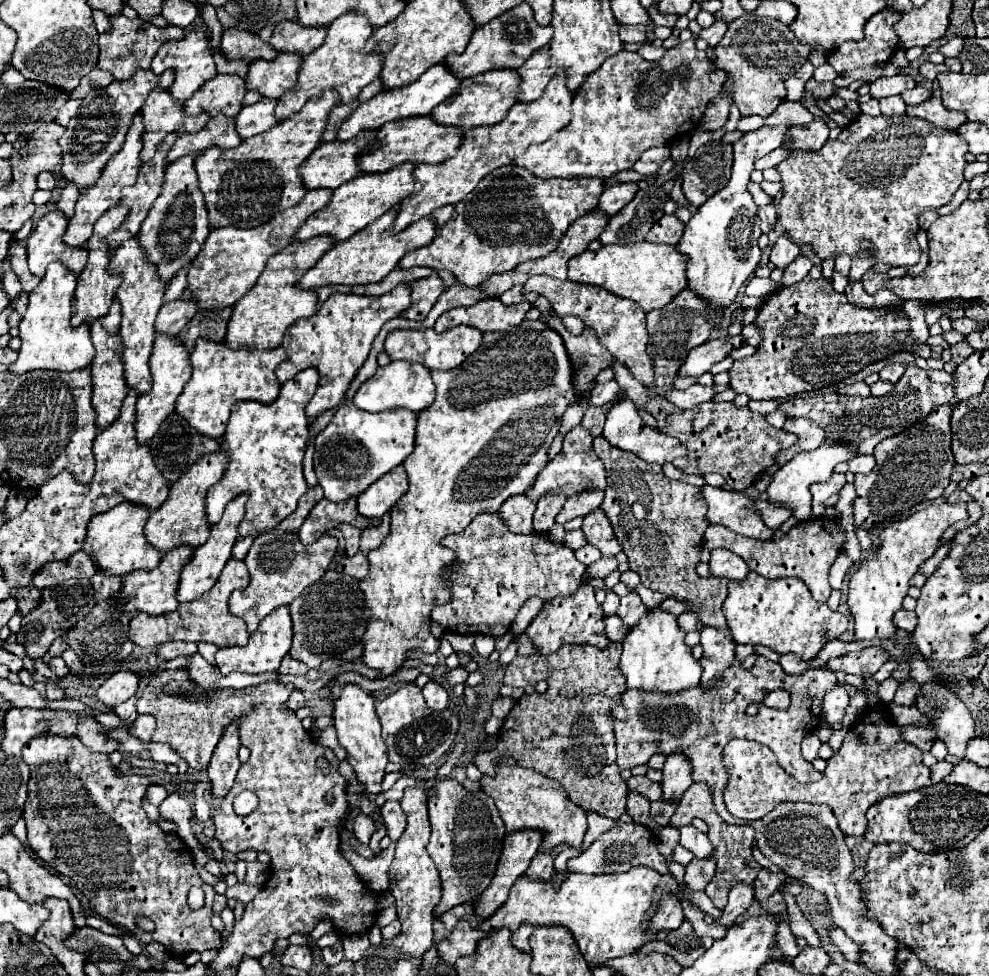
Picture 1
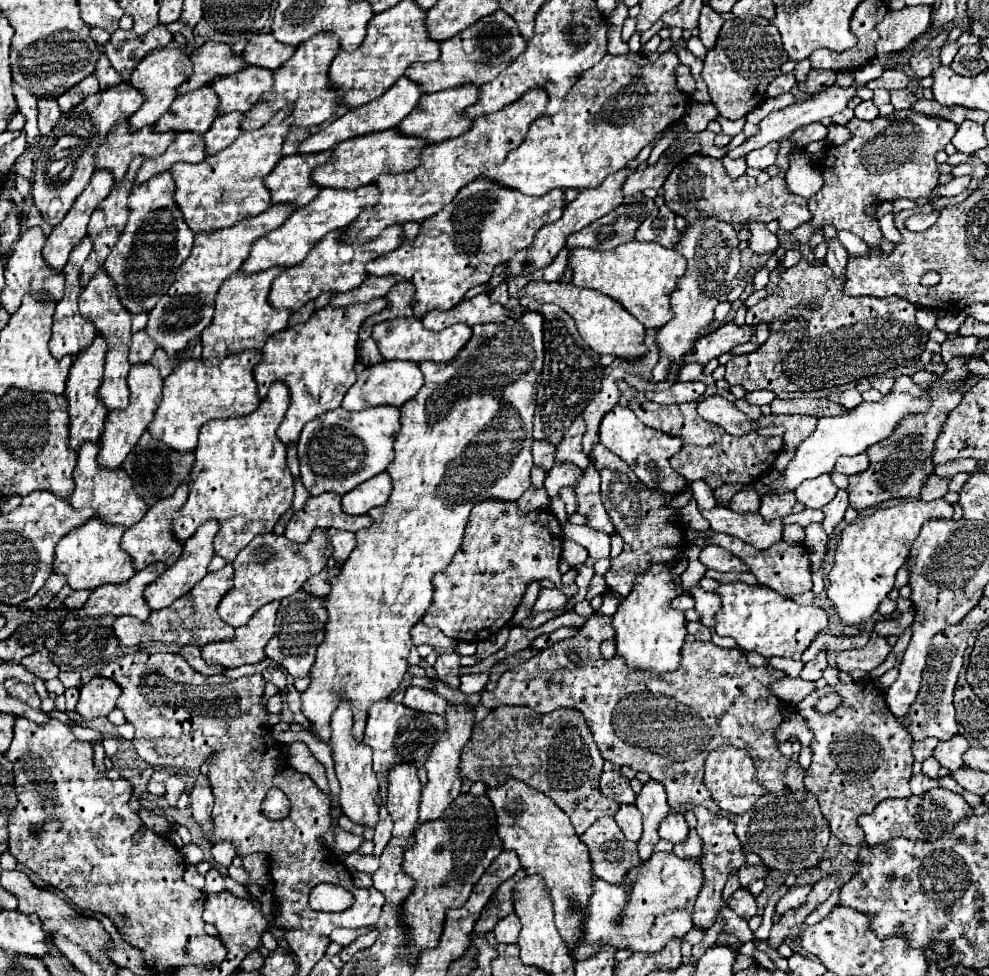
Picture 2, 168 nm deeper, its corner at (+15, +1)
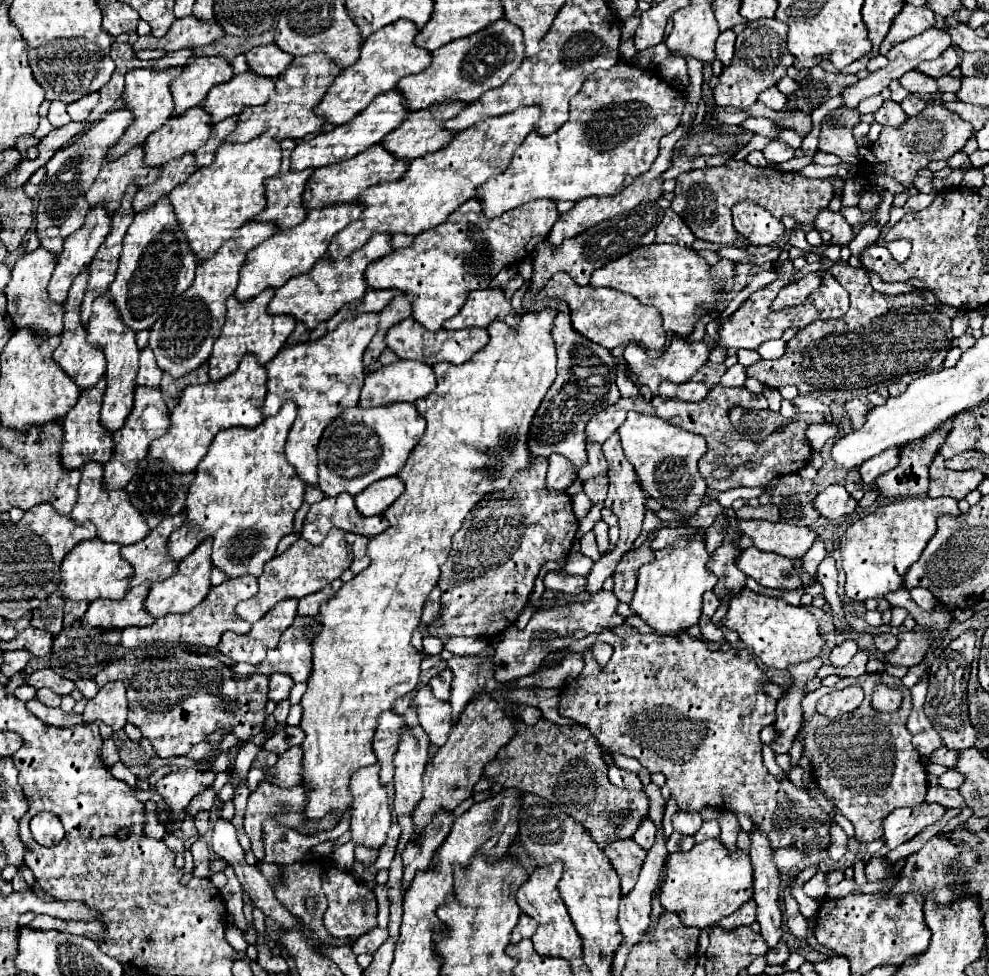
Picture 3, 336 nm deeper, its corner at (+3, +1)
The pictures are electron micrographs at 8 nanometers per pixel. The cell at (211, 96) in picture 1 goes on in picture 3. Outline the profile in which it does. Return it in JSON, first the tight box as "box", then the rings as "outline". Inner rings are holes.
{"box":[145,106,211,166],"outline":[[[203,106],[189,108],[181,116],[171,116],[149,140],[145,140],[145,164],[157,166],[185,152],[195,152],[209,140],[211,130],[209,112],[205,112]]]}

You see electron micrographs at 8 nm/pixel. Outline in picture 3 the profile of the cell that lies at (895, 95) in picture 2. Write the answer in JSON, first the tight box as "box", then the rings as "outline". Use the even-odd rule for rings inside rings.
{"box":[901,94,927,116],"outline":[[[909,94],[909,96],[901,102],[901,108],[905,110],[907,116],[915,116],[915,114],[919,114],[925,106],[927,106],[927,102],[925,102],[923,98],[915,96],[915,94]]]}

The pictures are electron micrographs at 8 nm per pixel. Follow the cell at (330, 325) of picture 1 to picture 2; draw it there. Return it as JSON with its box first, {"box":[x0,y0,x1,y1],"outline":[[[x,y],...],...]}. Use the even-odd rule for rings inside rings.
{"box":[253,298,385,444],"outline":[[[375,298],[369,302],[349,304],[345,308],[325,306],[317,310],[305,324],[287,328],[273,334],[265,348],[261,350],[261,360],[253,368],[253,378],[257,382],[259,398],[267,398],[267,390],[273,382],[283,382],[291,394],[289,414],[277,428],[277,438],[285,444],[297,444],[303,426],[315,420],[327,410],[341,406],[343,396],[355,382],[355,362],[357,362],[357,334],[361,324],[385,308],[385,298]]]}

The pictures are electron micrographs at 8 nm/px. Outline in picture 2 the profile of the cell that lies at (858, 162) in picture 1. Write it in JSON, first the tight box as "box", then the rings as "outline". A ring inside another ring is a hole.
{"box":[791,110,957,246],"outline":[[[913,110],[893,112],[871,122],[853,118],[847,128],[853,132],[853,138],[843,146],[827,148],[827,154],[817,160],[823,166],[825,184],[815,196],[809,198],[813,220],[791,232],[793,238],[801,244],[809,242],[815,228],[831,222],[835,228],[857,234],[869,246],[879,246],[879,240],[883,240],[879,222],[877,218],[869,218],[865,214],[865,208],[887,200],[891,202],[895,198],[929,198],[939,180],[935,154],[943,150],[957,132],[957,126],[953,122],[931,118]]]}

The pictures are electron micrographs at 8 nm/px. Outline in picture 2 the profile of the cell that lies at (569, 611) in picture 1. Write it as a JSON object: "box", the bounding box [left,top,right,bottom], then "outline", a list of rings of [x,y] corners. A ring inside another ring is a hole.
{"box":[533,584,577,612],"outline":[[[569,584],[569,586],[555,586],[555,588],[541,588],[539,590],[539,598],[533,606],[533,612],[545,612],[545,610],[561,610],[569,598],[573,598],[577,594],[577,586]]]}

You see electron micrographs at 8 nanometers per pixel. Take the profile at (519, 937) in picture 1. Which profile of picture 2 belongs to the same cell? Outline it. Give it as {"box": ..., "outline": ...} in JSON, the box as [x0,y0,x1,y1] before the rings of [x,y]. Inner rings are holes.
{"box":[493,912,521,944],"outline":[[[511,912],[507,918],[501,918],[493,930],[497,942],[503,942],[503,944],[513,944],[517,942],[517,936],[521,932],[521,922],[519,918],[515,916],[515,912]]]}

